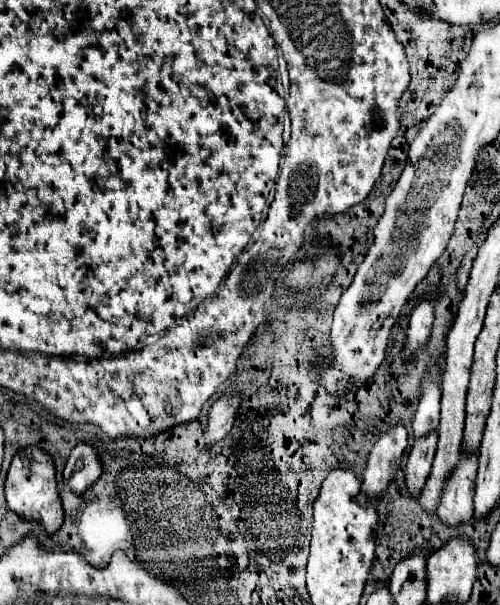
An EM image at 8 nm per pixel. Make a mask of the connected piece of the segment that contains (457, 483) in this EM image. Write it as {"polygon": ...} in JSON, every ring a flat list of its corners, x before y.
{"polygon":[[461,450,459,464,445,482,443,498,437,510,437,516,441,516,441,522,447,522,447,526,467,524,473,518,475,476,477,476,477,456]]}

